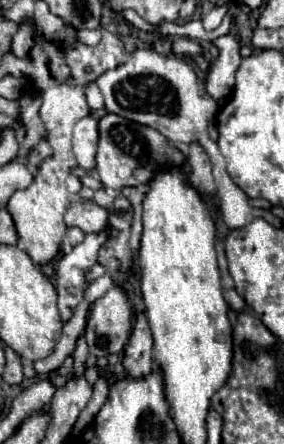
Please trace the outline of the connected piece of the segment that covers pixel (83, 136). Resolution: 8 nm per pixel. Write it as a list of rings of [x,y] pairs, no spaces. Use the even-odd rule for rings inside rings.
[[[85,116],[77,120],[73,128],[73,152],[77,156],[77,164],[91,172],[95,168],[95,152],[97,152],[97,120]]]

